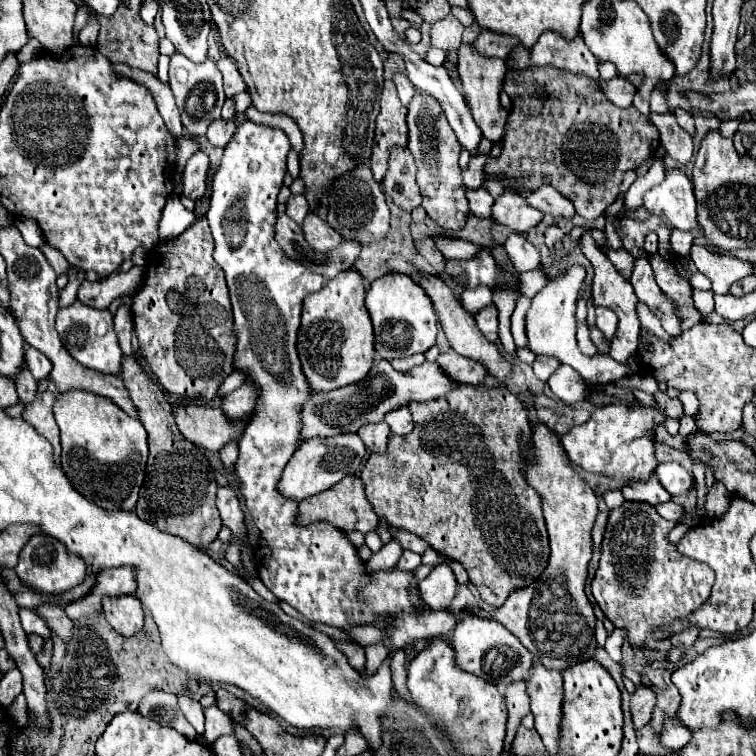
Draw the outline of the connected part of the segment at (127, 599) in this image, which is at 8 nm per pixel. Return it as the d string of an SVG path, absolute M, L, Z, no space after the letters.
M105 596L103 614L107 622L123 636L133 636L143 628L143 608L137 596L117 596L117 600Z

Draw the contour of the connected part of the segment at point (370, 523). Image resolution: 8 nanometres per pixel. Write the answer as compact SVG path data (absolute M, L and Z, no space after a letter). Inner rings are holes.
M345 476L333 488L299 502L297 524L307 526L307 524L313 524L313 522L321 522L321 520L333 524L339 530L359 530L363 534L373 532L379 526L379 516L373 512L373 506L369 504L369 500L365 496L365 486L357 476Z

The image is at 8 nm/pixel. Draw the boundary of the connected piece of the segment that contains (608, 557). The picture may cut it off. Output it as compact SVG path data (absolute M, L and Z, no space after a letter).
M625 502L621 508L609 512L609 522L601 546L601 560L599 568L595 572L591 592L605 616L621 628L627 628L629 640L633 644L643 644L645 638L649 638L653 632L653 626L663 626L673 622L675 618L683 618L697 610L707 598L713 588L713 570L697 560L685 558L677 552L675 544L667 540L667 534L675 528L675 522L669 522L661 518L653 506L641 504L641 502Z

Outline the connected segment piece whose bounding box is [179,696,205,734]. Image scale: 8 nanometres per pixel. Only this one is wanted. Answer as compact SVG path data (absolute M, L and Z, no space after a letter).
M179 696L179 706L181 706L183 714L187 716L187 720L191 722L197 734L204 732L205 718L201 704L192 698L187 698L187 696Z

